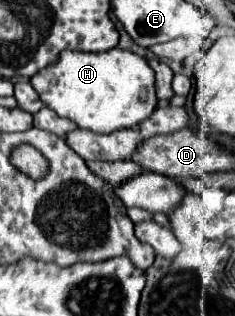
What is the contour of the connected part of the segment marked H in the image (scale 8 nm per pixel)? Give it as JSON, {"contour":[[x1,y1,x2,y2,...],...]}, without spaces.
{"contour":[[114,47,114,49,110,49,108,53,80,53,80,51,64,51,62,55,60,55,60,61,56,63,56,65,50,65,50,67,46,67,46,69,42,69,38,75,34,75,32,77,32,87,38,91,38,95,40,95,40,99,50,107,50,109,54,109,60,117,68,117,68,119,72,119,78,127,80,125,92,125,92,127,96,127,96,129,88,129,88,131,98,131,98,133,112,133,112,131,118,131,118,129,130,129,132,125,140,125,142,121,146,121,146,119,150,119,150,115,154,113,154,109,156,109,156,105,158,105,158,97,156,97,156,87,154,87,154,71,152,71,152,67,148,65,148,61,146,59,142,59,140,55,136,55,136,53,130,53,130,51,122,51,122,49,118,49,118,47]]}

